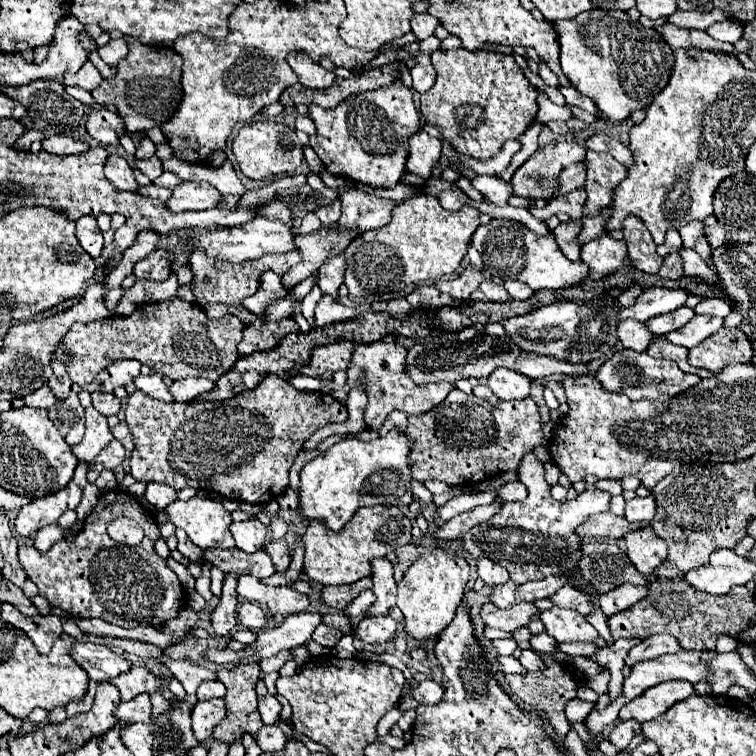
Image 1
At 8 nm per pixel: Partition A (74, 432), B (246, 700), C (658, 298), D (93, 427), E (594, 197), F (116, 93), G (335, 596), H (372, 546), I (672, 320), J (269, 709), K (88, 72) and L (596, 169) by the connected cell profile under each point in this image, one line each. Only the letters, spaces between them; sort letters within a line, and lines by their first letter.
A
B
C
D
E L
F
G
H
I
J
K

